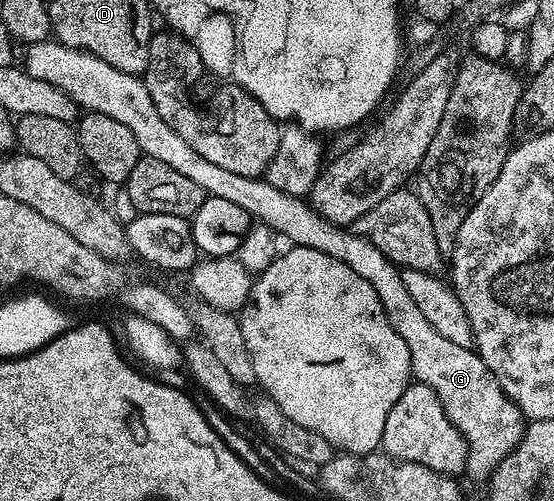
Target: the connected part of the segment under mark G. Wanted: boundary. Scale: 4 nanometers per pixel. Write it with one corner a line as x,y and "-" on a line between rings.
53,38
30,44
24,52
23,67
31,78
59,86
59,90
67,93
82,109
107,114
107,118
123,122
123,126
135,134
135,142
139,142
144,155
159,162
167,162
167,166
191,178
191,182
202,188
206,196
227,198
235,202
235,206
243,206
243,210
247,210
254,221
268,225
284,239
286,236
290,245
319,250
331,258
341,260
351,266
359,278
371,282
371,286
375,286
375,294
379,294
379,300
383,302
391,326
403,338
403,342
407,342
413,363
412,379
435,390
439,402
443,402
443,410
447,410
447,418
451,418
467,442
467,476
481,482
488,481
499,462
507,458
511,450
515,450
527,427
527,421
515,402
511,402
476,350
443,338
443,334
439,334
439,330
435,330
435,326
423,318
419,306
411,302
407,286
403,286
402,269
391,263
387,254
375,246
375,242
348,227
332,224
313,209
312,203
300,196
283,194
283,190
275,190
275,186
271,186
264,178
243,178
243,174
234,174
232,170
223,170
223,166
215,166
215,162
207,162
203,154
195,154
195,150
191,150
191,146
187,146
187,142
183,142
183,138
179,138
179,134
175,134
175,130
171,130
171,126
159,118
159,110
155,110
155,102
151,102
151,94
141,76
123,74
123,70
107,66
103,58
95,58
90,52
59,44

